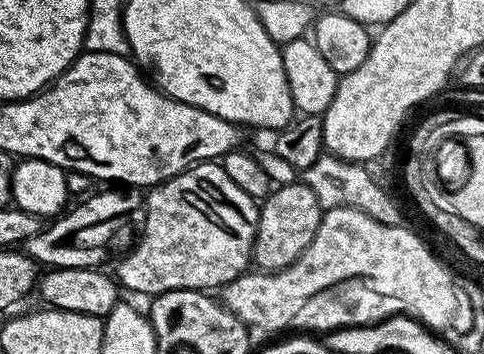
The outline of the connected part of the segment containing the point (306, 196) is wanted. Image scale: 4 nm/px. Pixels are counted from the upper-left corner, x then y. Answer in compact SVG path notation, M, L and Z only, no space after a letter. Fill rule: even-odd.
M299 180L271 189L258 211L258 231L254 237L252 262L259 271L273 272L288 268L312 244L323 209L312 188ZM258 265L258 266L257 266Z

